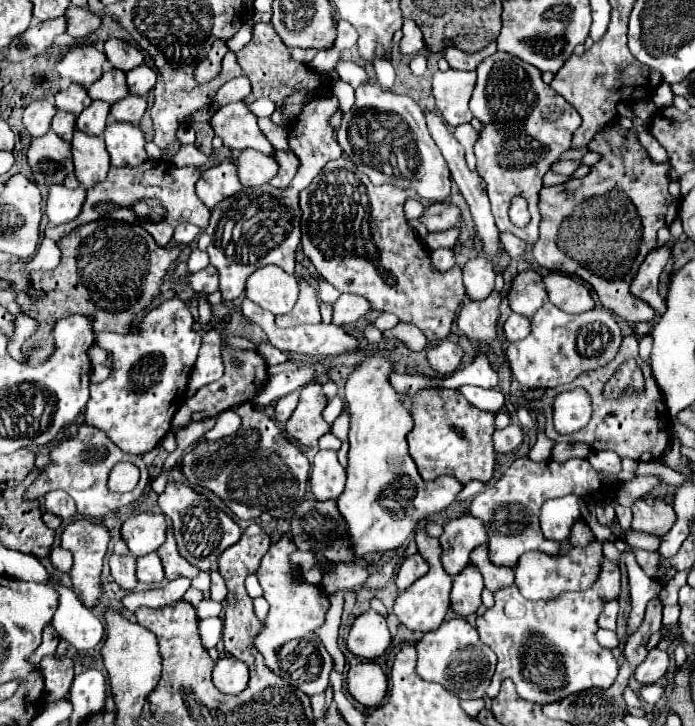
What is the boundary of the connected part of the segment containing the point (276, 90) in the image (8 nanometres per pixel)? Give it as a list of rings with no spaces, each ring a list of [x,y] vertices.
[[[256,23],[254,25],[254,33],[248,45],[244,45],[238,53],[234,53],[238,59],[238,65],[242,67],[244,75],[250,79],[252,83],[252,93],[254,97],[268,97],[276,103],[276,107],[282,107],[282,101],[292,95],[296,89],[316,89],[320,85],[318,73],[314,69],[310,69],[304,63],[298,63],[290,57],[288,47],[282,43],[282,39],[278,37],[278,33],[274,31],[272,23]]]

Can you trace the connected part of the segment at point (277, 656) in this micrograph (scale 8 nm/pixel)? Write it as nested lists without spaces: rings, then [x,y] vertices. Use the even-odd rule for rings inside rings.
[[[286,535],[278,537],[270,545],[256,571],[256,577],[264,589],[264,599],[270,603],[270,613],[264,621],[262,631],[254,637],[254,647],[262,653],[266,667],[272,673],[312,697],[328,687],[328,675],[334,667],[330,653],[314,633],[324,623],[330,603],[326,591],[306,583],[300,575],[296,575],[294,565],[290,563],[292,551],[296,551],[294,541]]]

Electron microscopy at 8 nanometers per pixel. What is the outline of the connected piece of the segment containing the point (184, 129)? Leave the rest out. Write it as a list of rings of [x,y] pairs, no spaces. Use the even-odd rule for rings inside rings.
[[[182,125],[177,130],[176,137],[182,145],[194,143],[196,140],[195,131],[190,125]]]

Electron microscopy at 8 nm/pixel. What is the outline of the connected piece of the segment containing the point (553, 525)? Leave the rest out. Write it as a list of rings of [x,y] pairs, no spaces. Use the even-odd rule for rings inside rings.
[[[576,495],[544,501],[540,507],[540,527],[544,537],[558,541],[560,545],[568,545],[566,537],[570,533],[570,525],[578,517],[580,517],[580,507]]]

